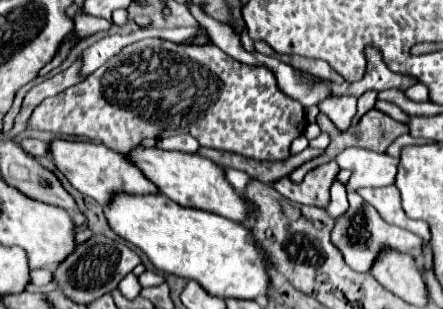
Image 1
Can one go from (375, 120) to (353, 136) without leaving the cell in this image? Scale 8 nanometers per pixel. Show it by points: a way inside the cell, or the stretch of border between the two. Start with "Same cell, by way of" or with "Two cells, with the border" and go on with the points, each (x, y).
Same cell, by way of (365, 126)

